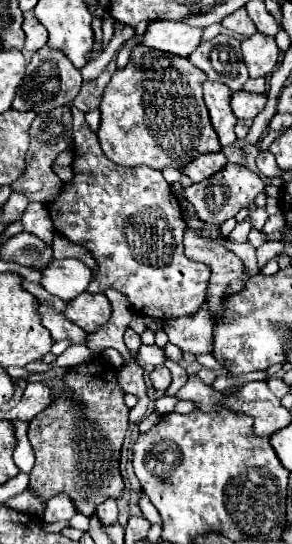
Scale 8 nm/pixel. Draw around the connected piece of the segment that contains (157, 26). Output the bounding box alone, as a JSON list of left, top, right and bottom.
[142,21,202,57]

